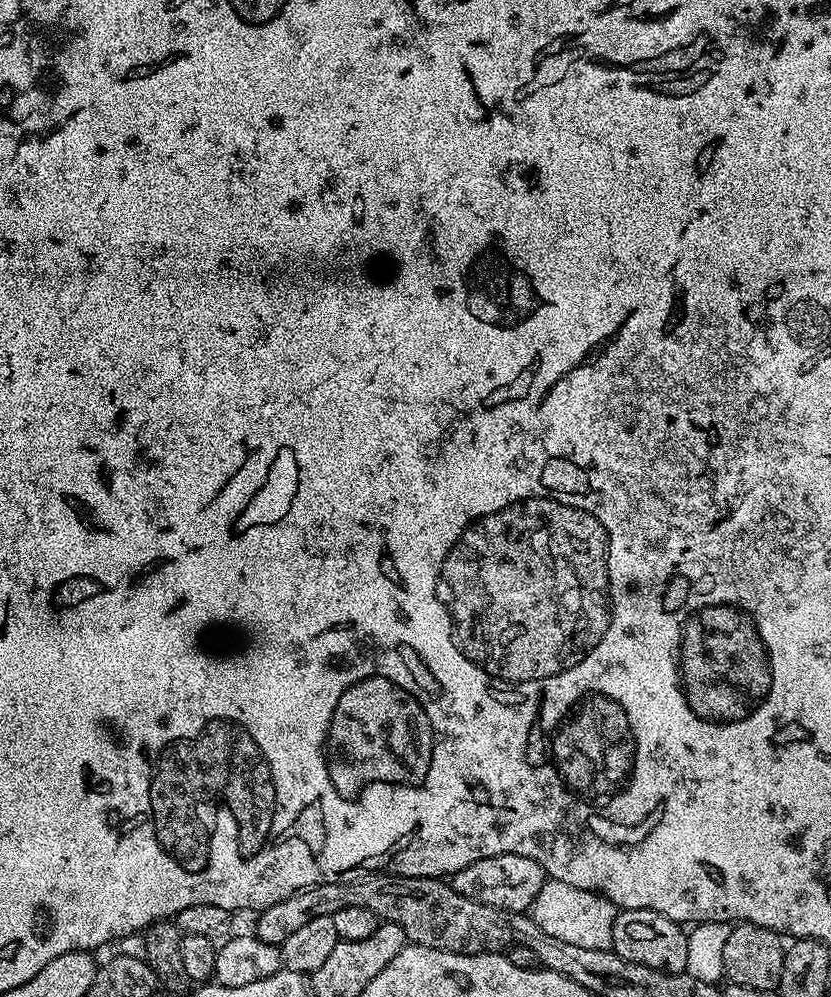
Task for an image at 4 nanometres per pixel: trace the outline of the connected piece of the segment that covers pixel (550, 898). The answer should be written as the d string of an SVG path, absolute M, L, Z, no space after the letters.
M548 878L542 890L538 890L538 898L534 898L530 915L538 926L542 926L542 930L546 930L546 934L559 938L561 942L583 946L585 950L606 950L612 946L617 911L616 905L598 892Z

